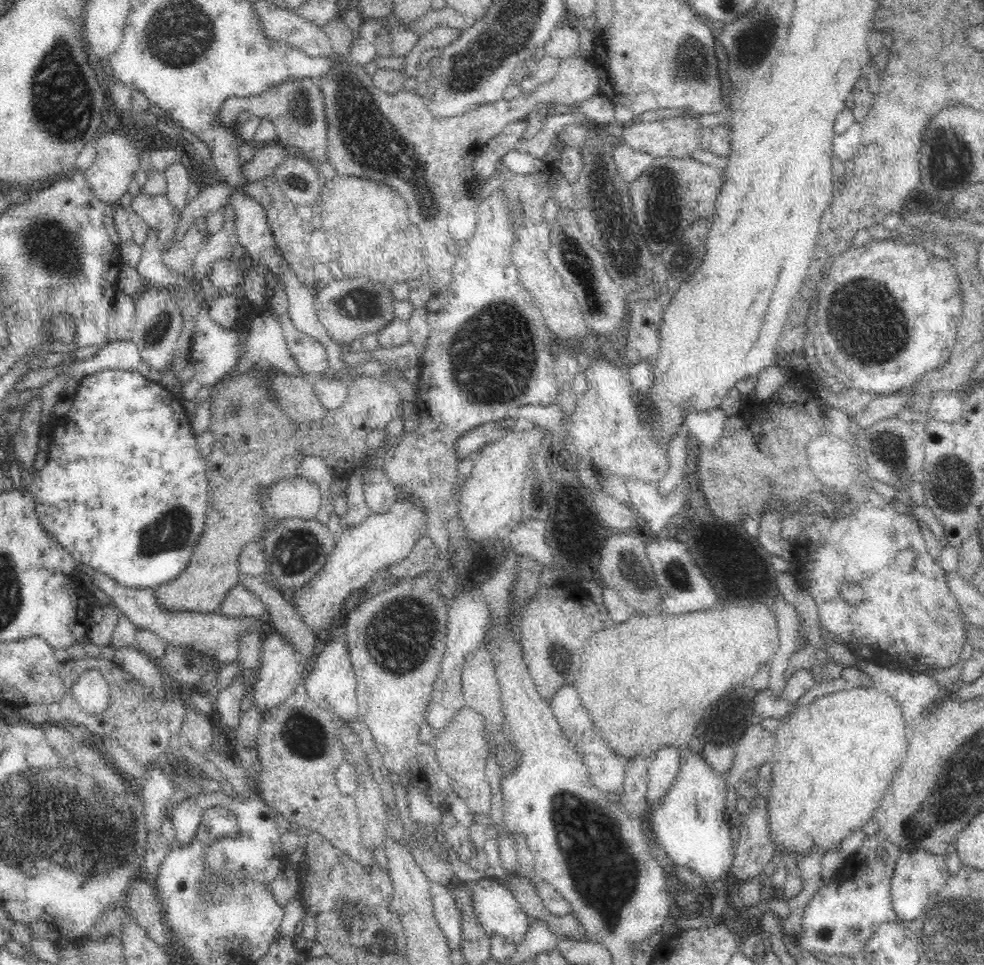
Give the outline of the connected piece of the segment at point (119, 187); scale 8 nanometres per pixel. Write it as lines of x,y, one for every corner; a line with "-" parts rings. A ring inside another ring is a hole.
128,127
124,135
120,131
107,132
98,140
98,156
95,156
93,163
84,171
86,182
92,189
92,192
102,201
115,206
120,197
128,192
128,186
132,178
140,172
138,156
140,156
140,146
138,138
134,143
128,136

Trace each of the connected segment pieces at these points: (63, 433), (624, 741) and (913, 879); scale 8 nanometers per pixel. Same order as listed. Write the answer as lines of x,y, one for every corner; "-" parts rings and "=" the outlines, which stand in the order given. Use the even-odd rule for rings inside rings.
101,370
90,376
85,376
75,385
74,400
69,411
56,418
51,426
52,442
48,448
48,463
34,474
29,492
35,498
36,515
39,516
43,529
58,543
61,544
75,560
76,564
88,564
94,571
100,571
116,579
120,585
130,589
154,590
161,585
175,580
184,572
192,550
206,528
210,489
208,489
207,460
203,452
197,448
197,436
192,431
191,414
186,410
179,399
159,382
152,382
140,375
137,370
-
142,536
180,536
180,538
142,538
=
754,602
750,606
743,604
730,604
730,606
723,606
720,608
712,607
711,609
704,609
696,612
689,612
686,614
668,614
663,611
657,614
644,615
644,613
636,613
630,617
626,622
609,624
606,626
608,630
600,630
594,632
586,646
584,646
584,654
582,654
582,670
580,676
576,680
576,690
580,694
580,700
584,704
584,708
588,708
590,718
594,720
598,732
602,734
602,738
608,742
608,746
618,752
620,756
626,760
630,760
636,755
644,755
648,758
652,757
652,750
660,750
662,747
684,747
690,742
690,738
698,726
698,723
704,718
704,708
708,708
710,704
714,704
716,700
724,696
726,692
730,692
736,686
742,686
744,680
752,678
756,674
756,670
764,664
768,665
780,646
780,635
778,635
778,625
776,625
776,615
774,614
773,607
768,604
=
924,849
902,851
895,864
891,880
891,899
893,910
902,921
914,921
924,913
928,900
936,896
949,880
946,855
932,854

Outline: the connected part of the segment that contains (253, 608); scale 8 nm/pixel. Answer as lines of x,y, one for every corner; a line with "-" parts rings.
242,584
234,586
226,592
226,598
222,600
220,613
226,617
254,617
255,619
265,617
266,605
256,597
254,593
247,590

